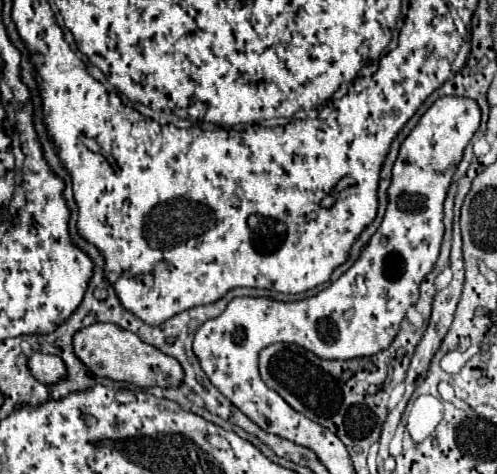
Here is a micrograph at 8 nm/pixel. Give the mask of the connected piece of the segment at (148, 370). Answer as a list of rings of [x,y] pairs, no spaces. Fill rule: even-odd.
[[[92,324],[74,334],[74,352],[96,376],[106,376],[140,388],[170,388],[180,386],[184,382],[184,370],[176,358],[142,342],[134,332],[120,330],[114,324]]]

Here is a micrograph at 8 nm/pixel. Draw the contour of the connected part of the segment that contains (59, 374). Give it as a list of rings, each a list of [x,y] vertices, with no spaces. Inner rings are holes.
[[[32,352],[28,366],[30,366],[32,376],[40,380],[42,384],[56,384],[66,378],[66,364],[58,356]]]

